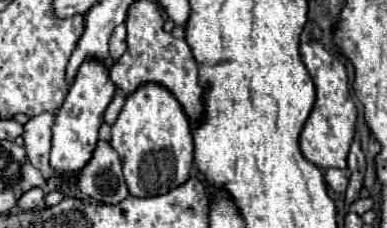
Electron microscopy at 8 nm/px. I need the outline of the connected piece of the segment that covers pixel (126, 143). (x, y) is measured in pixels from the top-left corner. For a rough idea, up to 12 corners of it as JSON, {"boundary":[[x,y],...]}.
{"boundary":[[161,84],[125,98],[109,142],[131,196],[191,176],[191,122]]}

